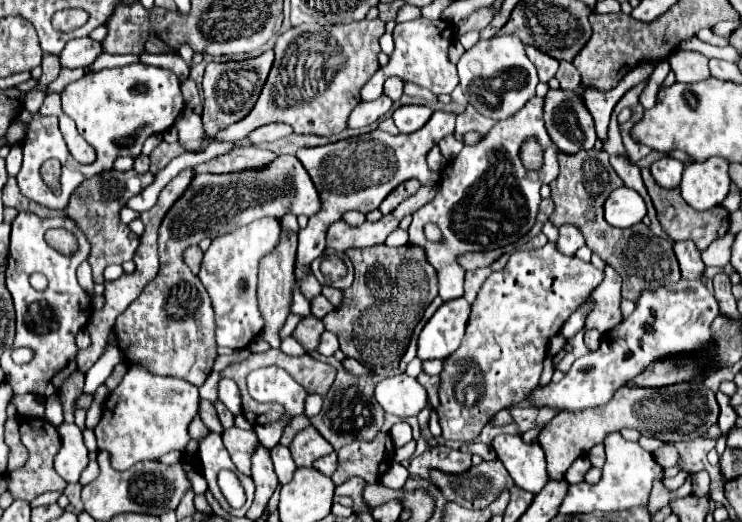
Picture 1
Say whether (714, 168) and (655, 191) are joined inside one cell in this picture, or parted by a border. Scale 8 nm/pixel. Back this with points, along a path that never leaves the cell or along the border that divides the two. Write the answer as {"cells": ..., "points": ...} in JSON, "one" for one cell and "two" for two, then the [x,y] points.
{"cells":"two","points":[[679,187],[682,198],[694,210],[706,211],[720,205]]}

